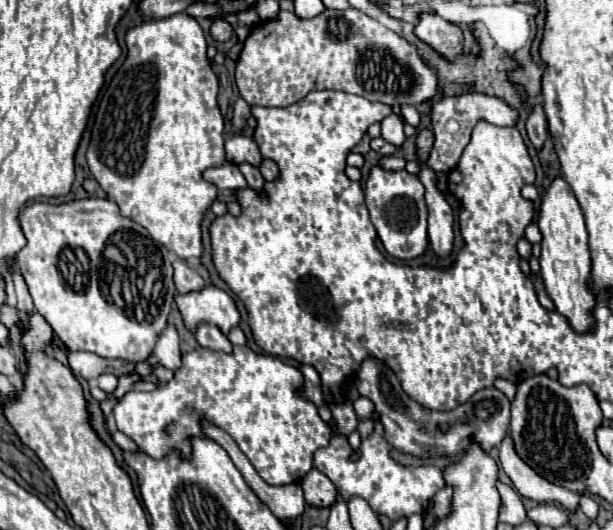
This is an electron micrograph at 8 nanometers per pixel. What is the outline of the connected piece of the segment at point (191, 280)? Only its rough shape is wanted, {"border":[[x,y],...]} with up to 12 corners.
{"border":[[174,261],[179,294],[204,289],[204,279],[184,261]]}

